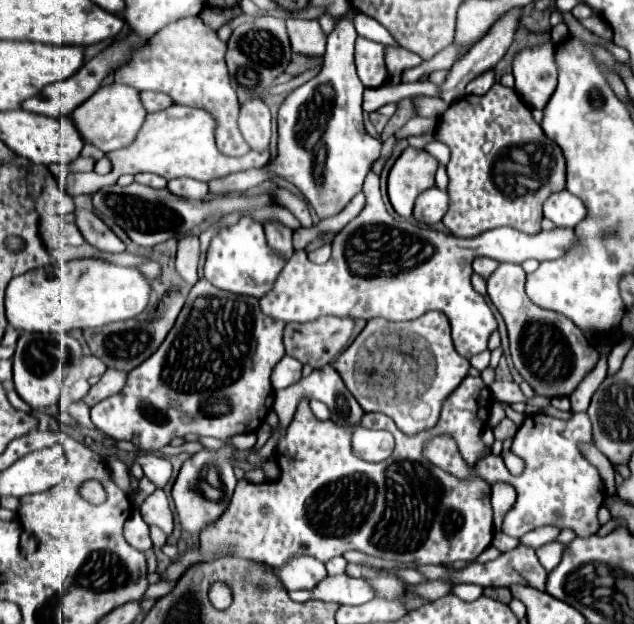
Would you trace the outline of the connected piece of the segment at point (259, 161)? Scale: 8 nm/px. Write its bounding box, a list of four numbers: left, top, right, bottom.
[66,104,270,196]

